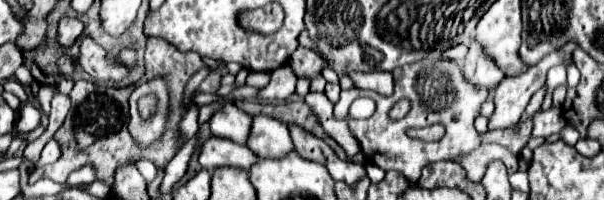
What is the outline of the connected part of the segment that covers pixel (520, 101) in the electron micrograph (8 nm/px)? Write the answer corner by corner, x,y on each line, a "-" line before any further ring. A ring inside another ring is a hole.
567,43
565,49
551,53
549,57
541,59
537,65
533,65
527,73
519,75
519,77
507,77
499,83
499,87
493,91
493,103
495,103
495,111
489,117
489,129
509,129
511,125
515,125
531,95
541,89
545,85
545,75
553,65
561,63
561,57
565,53
571,53
575,49
573,43

